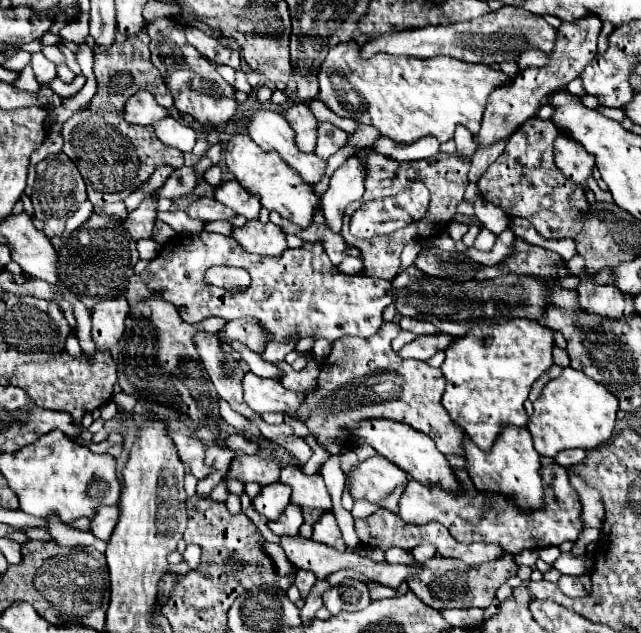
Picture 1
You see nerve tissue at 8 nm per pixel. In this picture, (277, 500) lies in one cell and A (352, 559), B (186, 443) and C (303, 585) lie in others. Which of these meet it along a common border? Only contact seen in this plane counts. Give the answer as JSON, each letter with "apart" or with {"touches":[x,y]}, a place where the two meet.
{"A":{"touches":[259,512]},"B":"apart","C":"apart"}

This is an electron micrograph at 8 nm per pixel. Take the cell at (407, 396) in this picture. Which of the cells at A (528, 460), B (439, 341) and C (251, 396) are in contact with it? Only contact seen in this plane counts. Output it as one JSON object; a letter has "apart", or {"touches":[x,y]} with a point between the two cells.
{"A":{"touches":[462,446]},"B":{"touches":[410,358]},"C":{"touches":[301,405]}}

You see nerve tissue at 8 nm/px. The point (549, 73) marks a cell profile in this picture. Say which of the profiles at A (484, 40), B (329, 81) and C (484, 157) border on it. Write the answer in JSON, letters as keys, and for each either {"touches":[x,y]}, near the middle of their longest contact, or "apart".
{"A":{"touches":[554,43]},"B":{"touches":[486,105]},"C":{"touches":[494,143]}}

